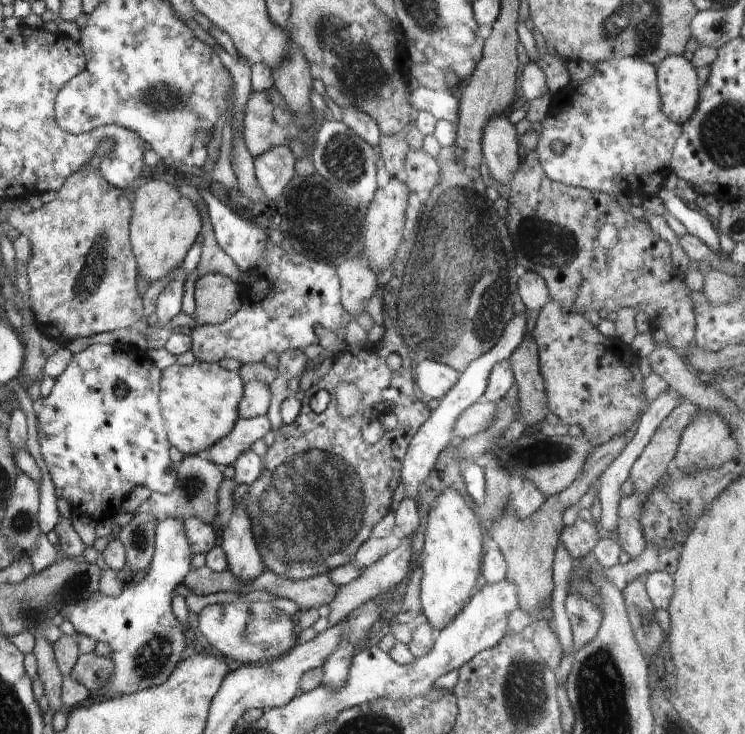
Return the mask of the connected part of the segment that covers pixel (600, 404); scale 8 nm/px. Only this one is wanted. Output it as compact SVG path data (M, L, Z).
M550 299L541 308L530 335L539 348L540 372L544 379L549 412L558 416L560 424L580 424L583 433L594 437L597 444L601 445L613 436L624 434L638 419L638 414L647 409L642 389L645 378L640 373L638 357L630 345L616 336L600 333L583 314L566 312L555 300Z

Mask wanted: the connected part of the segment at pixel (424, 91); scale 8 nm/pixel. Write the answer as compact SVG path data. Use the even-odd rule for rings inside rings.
M428 87L410 88L410 103L416 110L432 114L437 121L456 121L459 118L459 99L456 91L435 91Z

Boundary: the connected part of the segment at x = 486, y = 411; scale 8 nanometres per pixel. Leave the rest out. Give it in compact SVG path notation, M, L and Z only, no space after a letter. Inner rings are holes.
M480 401L472 403L456 419L456 424L452 429L453 436L460 436L460 438L465 439L481 430L486 430L492 422L494 412L495 404L493 403Z

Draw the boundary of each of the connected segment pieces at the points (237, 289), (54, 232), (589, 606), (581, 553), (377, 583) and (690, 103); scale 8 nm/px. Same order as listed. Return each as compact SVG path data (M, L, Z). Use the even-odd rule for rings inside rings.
M218 273L200 276L195 283L195 312L192 315L198 325L223 323L240 311L243 286Z
M92 157L81 169L70 174L64 181L62 188L58 191L54 200L44 203L40 209L34 209L30 214L24 214L18 207L15 207L8 212L8 218L6 220L16 235L26 234L28 240L30 240L32 254L30 254L31 257L27 262L27 276L28 286L30 286L29 309L33 314L34 324L36 324L36 328L38 328L39 331L42 331L46 336L56 339L59 342L68 341L76 337L92 336L92 334L100 334L100 332L112 334L113 331L117 331L118 329L125 329L136 325L136 322L144 316L142 297L137 287L137 260L131 251L131 242L129 239L129 222L134 212L132 200L128 192L124 192L122 189L110 184L102 176L99 166L100 160Z
M570 591L565 598L565 609L571 622L573 644L578 650L596 636L603 617L602 610L575 591Z
M577 518L575 522L564 527L560 533L559 541L565 544L566 550L575 558L584 557L587 553L592 552L598 537L598 525Z
M414 534L401 539L401 543L397 548L391 548L380 560L363 568L361 575L354 582L339 588L334 600L329 604L330 615L327 618L330 626L343 621L352 610L356 610L356 608L362 606L365 602L372 601L377 596L389 592L390 588L394 588L394 586L402 582L402 579L408 574L412 556L415 554L414 548L412 547L413 536Z
M670 55L657 67L657 87L664 114L680 126L692 116L699 101L696 68L683 55Z

